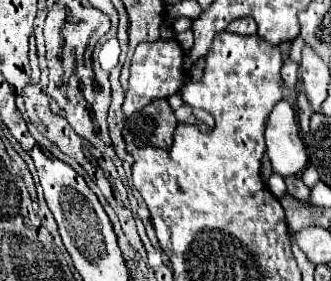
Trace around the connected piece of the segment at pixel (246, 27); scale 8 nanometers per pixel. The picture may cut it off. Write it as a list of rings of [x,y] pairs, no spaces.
[[[242,17],[242,19],[236,19],[232,21],[226,31],[230,33],[238,33],[238,35],[254,35],[256,33],[256,21],[252,21],[250,17]]]

